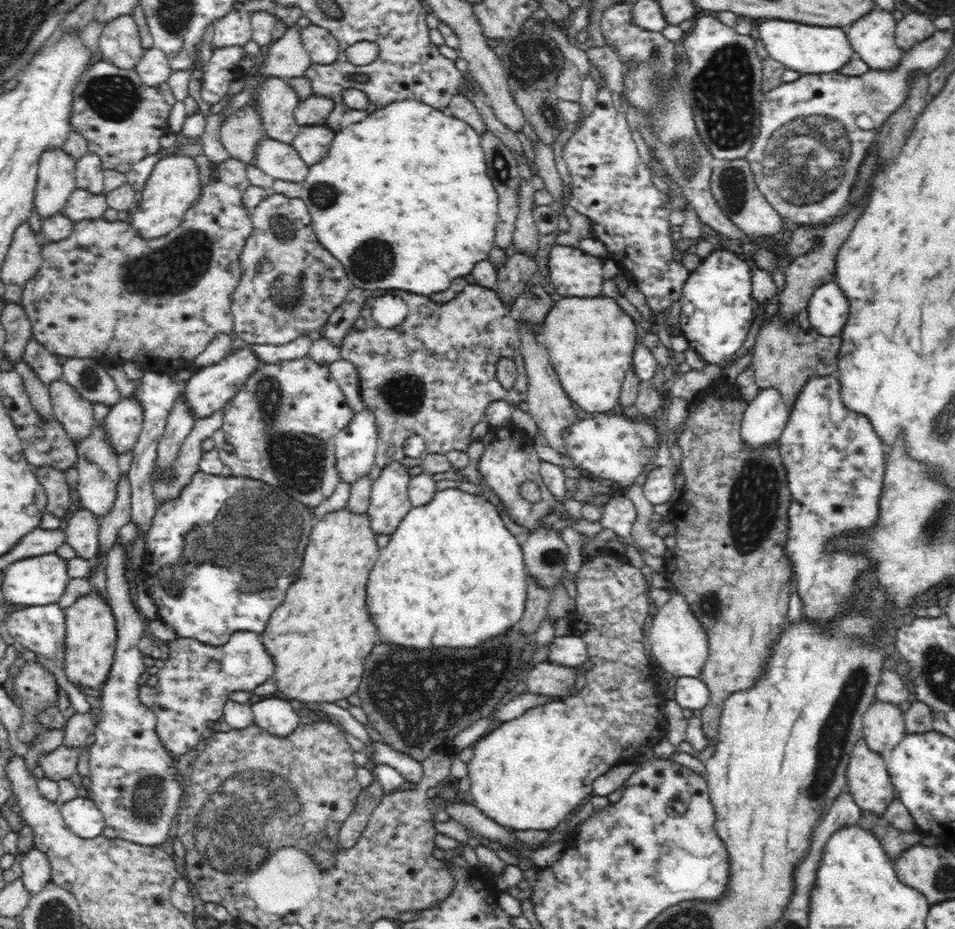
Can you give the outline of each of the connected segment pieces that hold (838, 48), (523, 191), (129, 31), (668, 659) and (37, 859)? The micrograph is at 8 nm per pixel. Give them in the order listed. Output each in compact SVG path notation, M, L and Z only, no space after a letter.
M767 19L758 25L758 36L770 57L802 75L839 70L848 64L855 53L845 30L835 26L812 26L800 22L796 24L796 21Z
M522 179L517 191L519 209L512 243L514 243L514 248L518 253L524 253L528 257L535 257L539 248L539 230L533 217L535 189L530 184L530 181Z
M132 14L117 16L102 27L97 58L110 60L118 69L130 70L140 62L144 51Z
M670 590L670 600L653 616L647 647L653 658L669 677L699 677L709 656L709 644L703 625L690 610L687 600Z
M35 846L23 856L21 865L22 882L32 897L51 882L52 867L48 856Z

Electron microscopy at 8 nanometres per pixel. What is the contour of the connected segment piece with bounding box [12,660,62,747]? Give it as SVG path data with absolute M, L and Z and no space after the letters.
M35 661L24 662L22 672L14 678L14 692L12 701L22 711L20 734L24 736L24 743L30 747L34 740L50 729L35 721L38 712L48 706L58 706L62 703L59 696L60 687L56 684L54 675Z

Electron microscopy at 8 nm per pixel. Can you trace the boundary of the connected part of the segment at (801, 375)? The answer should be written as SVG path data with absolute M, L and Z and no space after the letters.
M808 312L795 314L792 322L782 321L780 314L766 321L764 326L758 327L751 367L759 391L776 389L787 403L788 408L794 406L796 396L813 377L826 377L835 374L837 370L837 354L841 345L839 335L828 337L816 332L809 323Z

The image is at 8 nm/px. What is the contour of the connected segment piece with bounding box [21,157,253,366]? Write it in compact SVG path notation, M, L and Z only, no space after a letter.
M232 157L220 163L220 166L214 172L211 172L210 180L204 186L201 186L201 195L198 202L194 203L185 212L180 226L166 234L166 236L146 240L137 233L137 230L131 224L124 221L107 221L102 217L75 221L71 235L68 238L59 240L56 243L45 241L42 245L44 263L40 267L40 271L25 285L21 298L22 307L24 307L25 314L32 324L32 337L42 344L44 348L48 349L48 352L55 355L95 359L107 356L110 360L122 358L122 360L136 360L136 362L139 362L139 360L150 362L152 358L166 358L166 360L170 360L168 362L170 366L176 366L176 364L190 362L201 352L204 352L206 346L214 340L214 336L218 332L233 336L232 294L241 280L240 254L253 230L252 221L250 220L252 212L248 211L243 204L244 193L251 185L248 178L246 178L244 168L248 168L246 162Z

